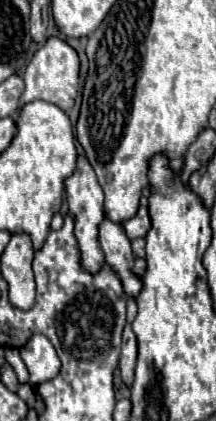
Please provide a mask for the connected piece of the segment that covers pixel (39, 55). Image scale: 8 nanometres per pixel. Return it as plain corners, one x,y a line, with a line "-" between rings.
51,36
33,54
23,74
23,80
25,80
25,92
21,96
23,104
33,102
33,100
47,100
59,106
61,110
69,112
73,108
73,100
77,96
77,86
79,86
79,56
65,40

